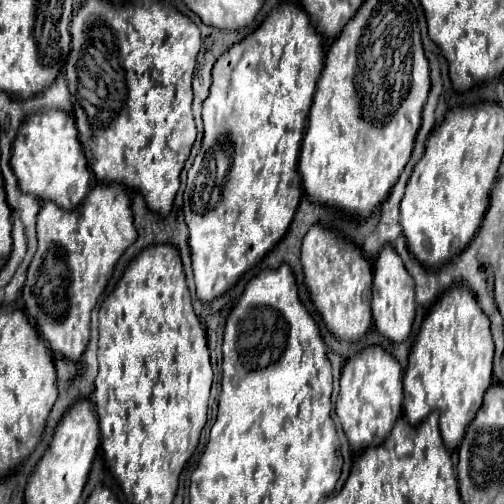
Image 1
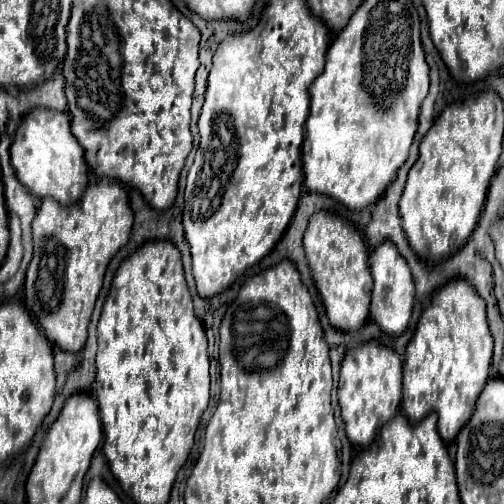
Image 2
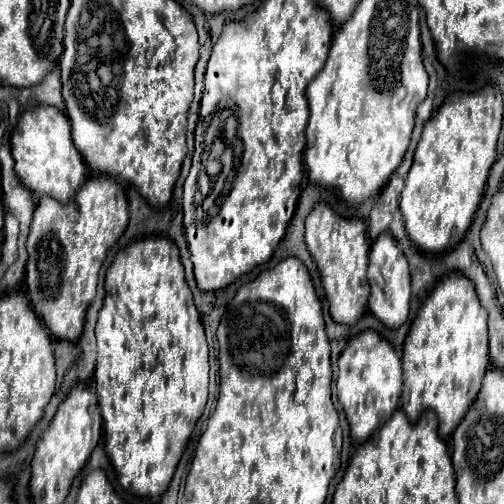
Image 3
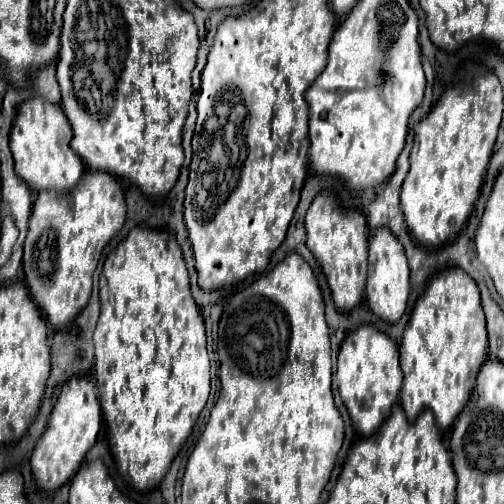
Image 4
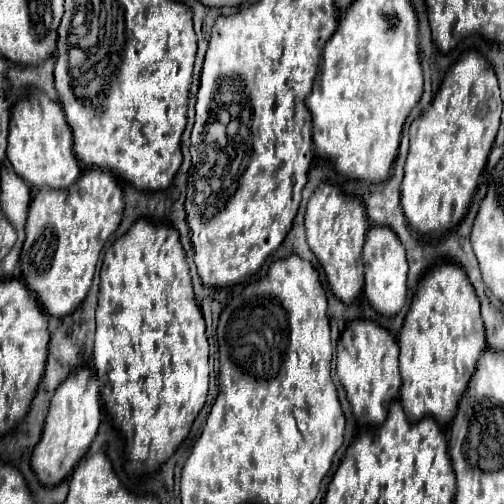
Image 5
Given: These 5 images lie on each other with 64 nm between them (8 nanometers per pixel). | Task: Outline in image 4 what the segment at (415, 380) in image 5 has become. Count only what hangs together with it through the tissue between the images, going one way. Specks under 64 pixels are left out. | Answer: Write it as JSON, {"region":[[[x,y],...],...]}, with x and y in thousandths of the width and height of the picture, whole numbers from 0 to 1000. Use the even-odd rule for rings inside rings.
{"region":[[[889,532],[869,540],[853,560],[845,579],[829,591],[813,639],[802,655],[794,683],[794,726],[802,738],[802,762],[794,778],[794,802],[813,837],[829,829],[837,810],[853,810],[865,825],[873,853],[889,853],[909,821],[921,813],[925,798],[937,786],[944,746],[968,706],[968,671],[964,671],[964,635],[952,607],[952,579],[944,560],[913,532]]]}

